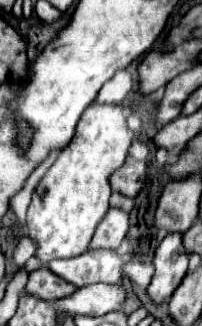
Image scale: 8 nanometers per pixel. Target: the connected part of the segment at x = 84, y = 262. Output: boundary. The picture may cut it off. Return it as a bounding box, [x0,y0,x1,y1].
[26,248,134,288]

